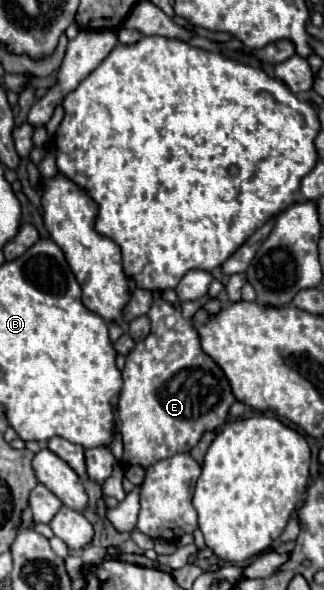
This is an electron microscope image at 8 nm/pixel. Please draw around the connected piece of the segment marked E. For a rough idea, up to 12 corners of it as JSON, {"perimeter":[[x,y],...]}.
{"perimeter":[[161,298],[117,402],[123,464],[191,452],[235,396]]}

